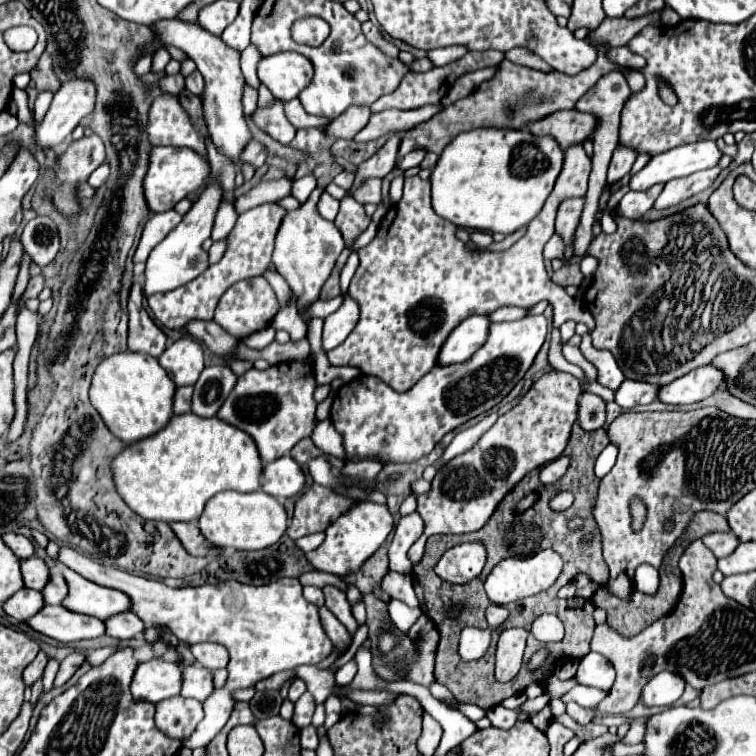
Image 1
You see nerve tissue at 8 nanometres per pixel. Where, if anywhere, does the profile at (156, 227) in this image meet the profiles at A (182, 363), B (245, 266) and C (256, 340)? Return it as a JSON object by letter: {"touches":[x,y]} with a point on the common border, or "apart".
{"A":"apart","B":"apart","C":"apart"}

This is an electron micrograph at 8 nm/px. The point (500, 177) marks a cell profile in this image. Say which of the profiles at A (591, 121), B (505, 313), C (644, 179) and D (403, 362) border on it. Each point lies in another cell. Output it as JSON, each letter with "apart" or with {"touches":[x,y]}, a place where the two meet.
{"A":{"touches":[547,135]},"B":"apart","C":"apart","D":{"touches":[550,191]}}

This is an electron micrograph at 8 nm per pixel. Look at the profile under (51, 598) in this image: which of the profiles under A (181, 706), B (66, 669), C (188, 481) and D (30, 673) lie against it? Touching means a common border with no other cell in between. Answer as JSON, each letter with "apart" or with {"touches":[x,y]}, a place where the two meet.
{"A":"apart","B":"apart","C":"apart","D":"apart"}

